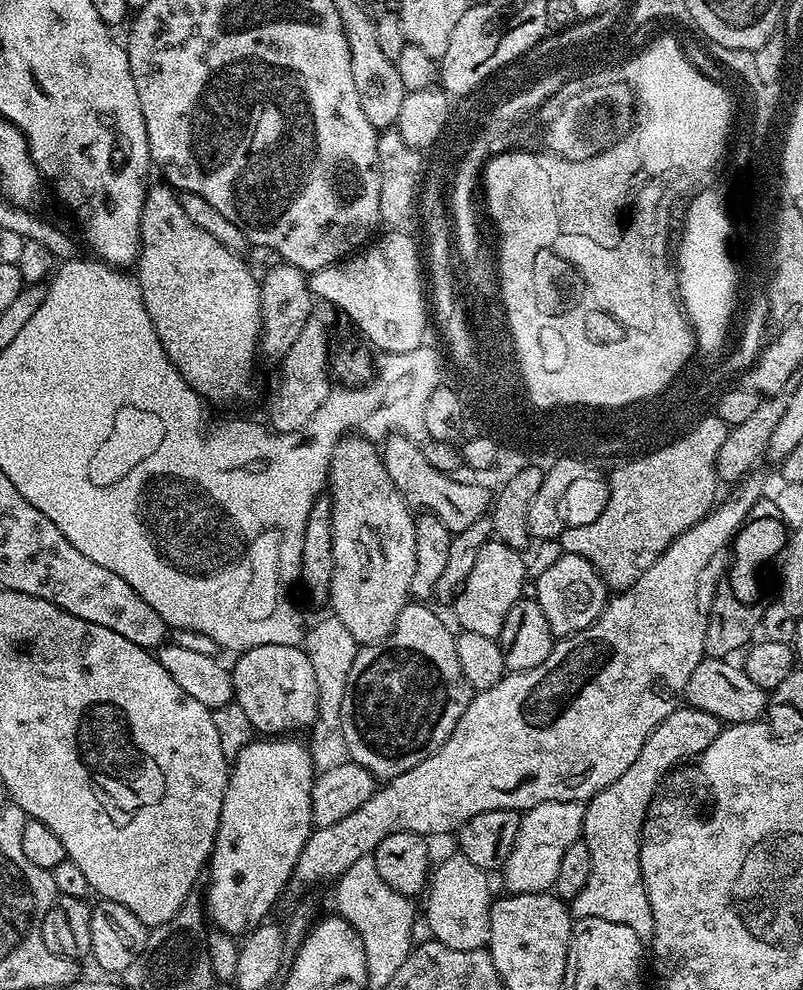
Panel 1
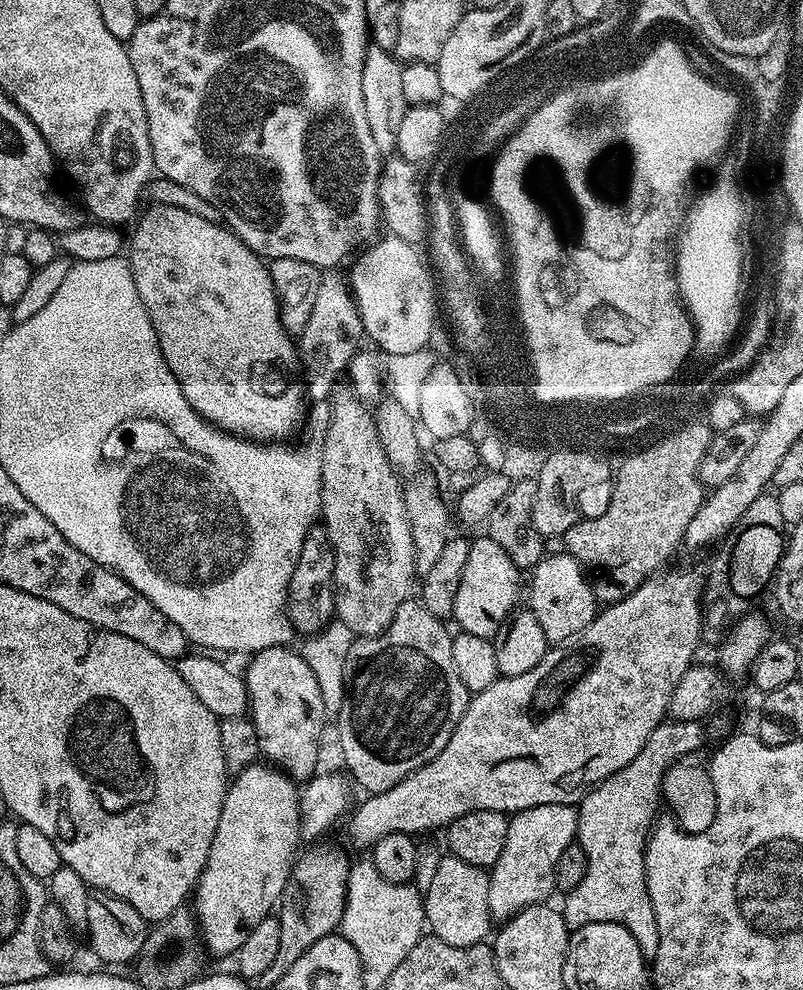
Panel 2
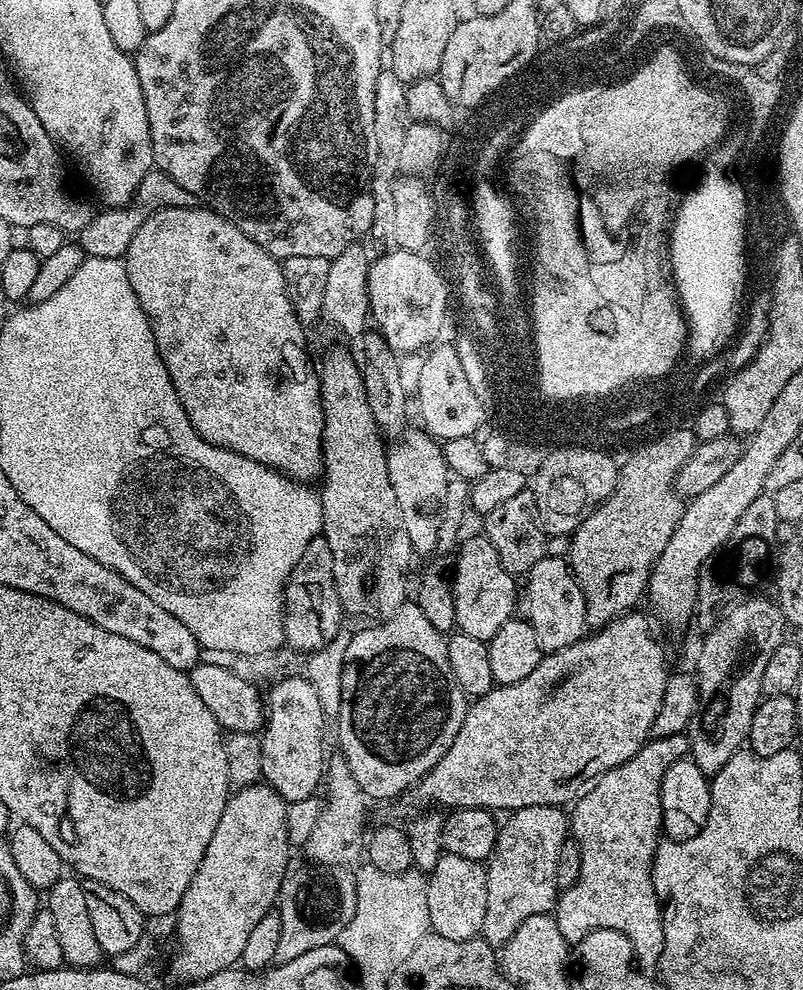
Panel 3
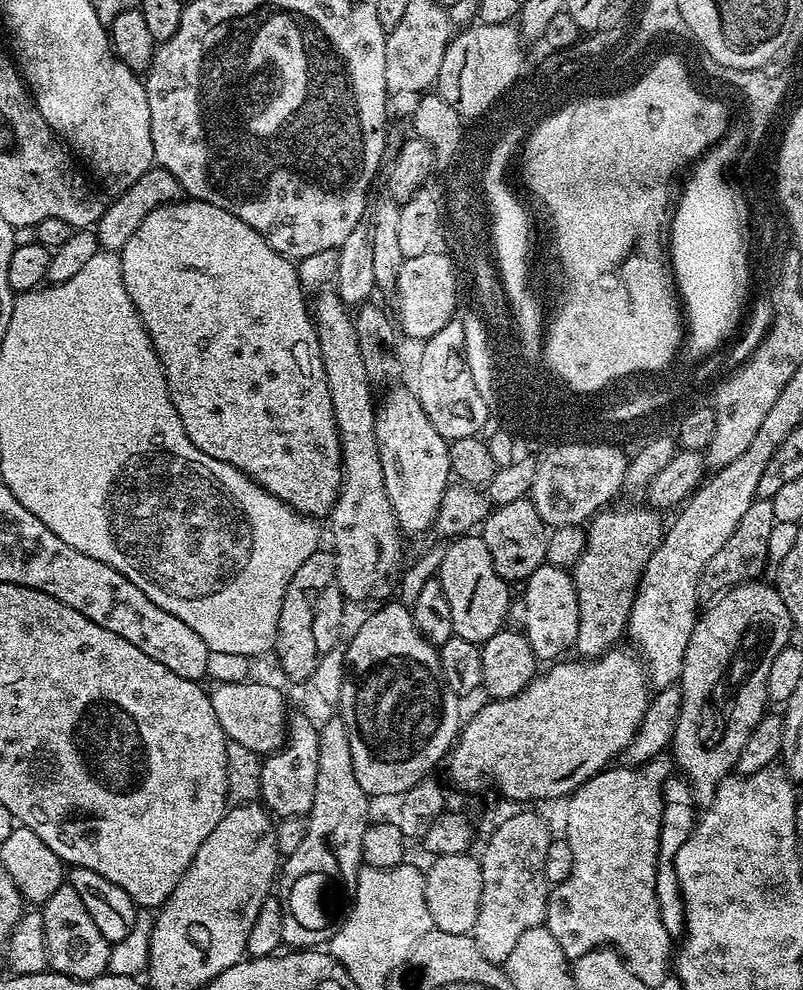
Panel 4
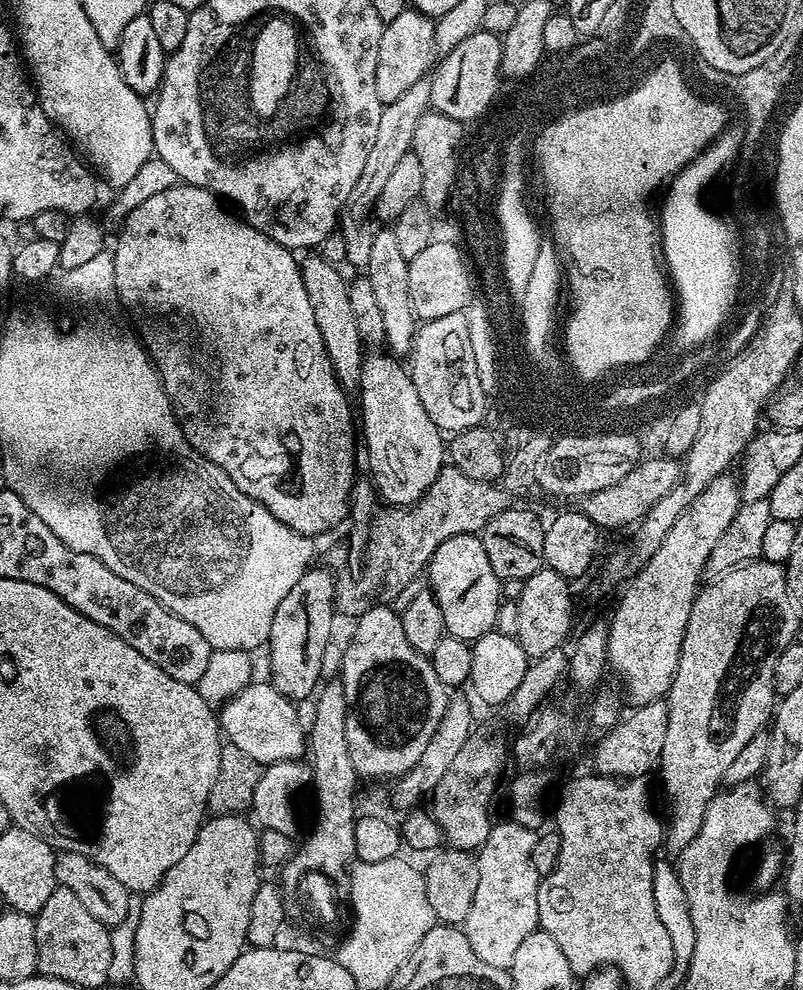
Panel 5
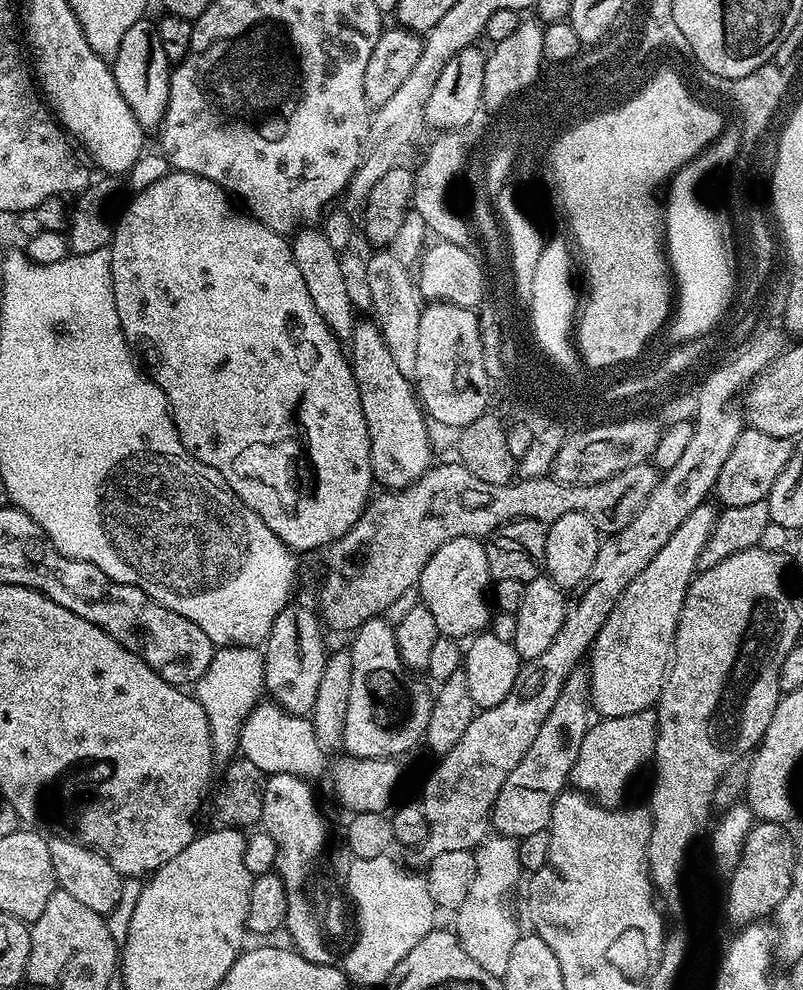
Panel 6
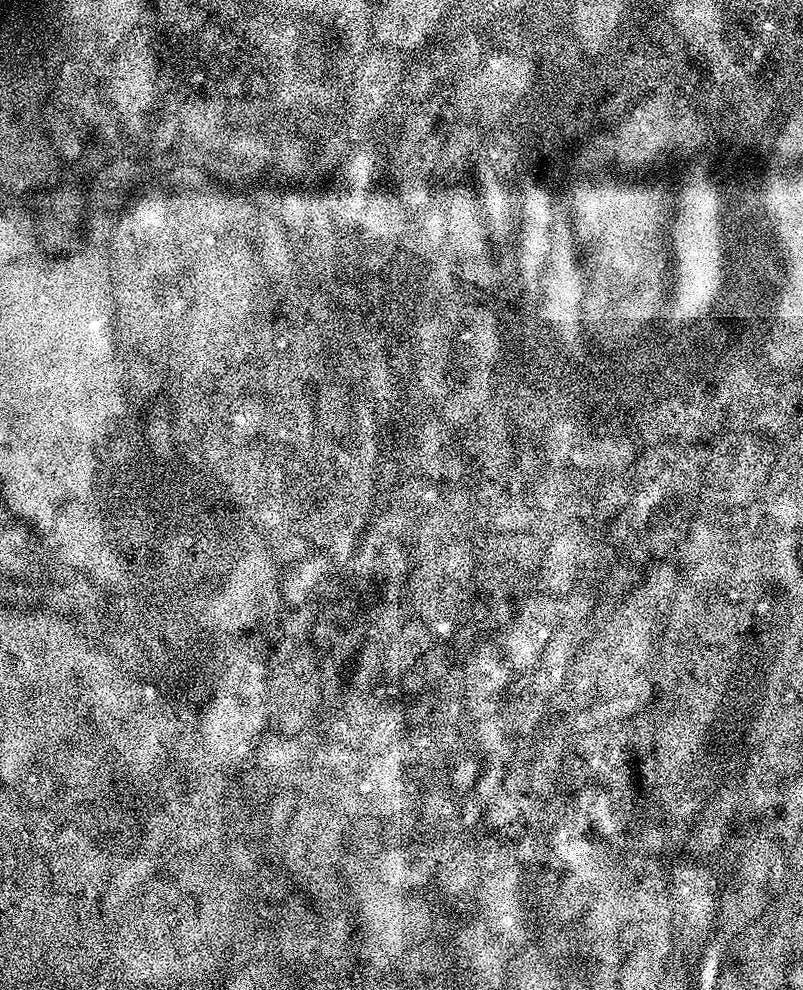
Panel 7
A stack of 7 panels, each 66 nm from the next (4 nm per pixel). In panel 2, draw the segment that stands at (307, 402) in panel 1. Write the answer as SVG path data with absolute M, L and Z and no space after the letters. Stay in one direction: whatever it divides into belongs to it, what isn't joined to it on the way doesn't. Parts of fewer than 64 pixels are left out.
M328 274L321 279L318 294L314 297L314 311L310 313L310 322L306 322L306 330L298 334L298 360L302 368L308 371L306 396L312 400L324 400L331 394L336 375L347 369L352 357L361 347L360 338L362 340L365 335L349 281L343 275L332 275L336 274Z

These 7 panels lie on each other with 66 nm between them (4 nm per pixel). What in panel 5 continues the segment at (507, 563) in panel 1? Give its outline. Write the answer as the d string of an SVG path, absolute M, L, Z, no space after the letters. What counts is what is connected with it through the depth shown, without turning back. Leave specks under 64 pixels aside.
M454 534L454 538L446 538L446 542L442 542L442 546L438 546L430 558L426 584L438 606L442 606L447 635L471 642L497 627L502 581L494 574L490 558L486 558L486 546L479 535Z

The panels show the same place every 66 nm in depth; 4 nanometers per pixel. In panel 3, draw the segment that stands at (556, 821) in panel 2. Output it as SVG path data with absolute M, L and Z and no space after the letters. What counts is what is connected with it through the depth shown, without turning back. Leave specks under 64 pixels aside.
M557 805L530 806L515 809L505 823L499 825L495 848L486 862L486 918L483 939L493 946L502 946L534 914L551 913L556 907L558 889L556 886L557 858L562 842L567 839L570 822L567 813Z

